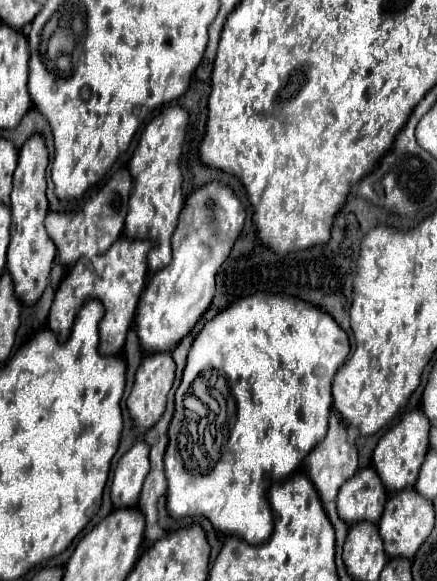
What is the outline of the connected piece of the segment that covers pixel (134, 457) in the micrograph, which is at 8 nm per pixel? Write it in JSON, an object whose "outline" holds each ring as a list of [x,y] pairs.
{"outline":[[[137,442],[117,462],[111,484],[113,506],[115,508],[133,506],[139,498],[139,490],[143,488],[147,474],[149,474],[149,446],[145,442]]]}

